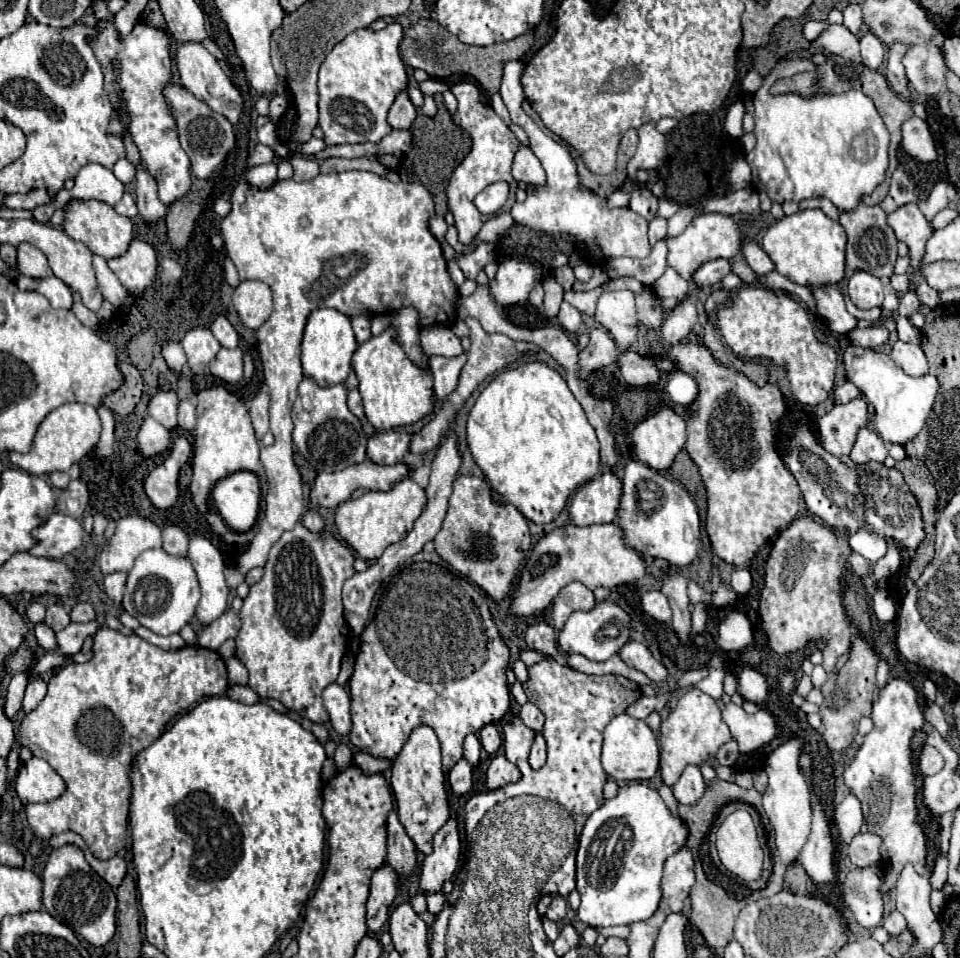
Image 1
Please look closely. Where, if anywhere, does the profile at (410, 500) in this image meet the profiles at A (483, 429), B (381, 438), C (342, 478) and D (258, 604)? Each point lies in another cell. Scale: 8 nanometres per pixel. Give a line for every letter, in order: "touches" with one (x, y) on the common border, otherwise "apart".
A: apart
B: apart
C: touches (391, 488)
D: touches (345, 542)

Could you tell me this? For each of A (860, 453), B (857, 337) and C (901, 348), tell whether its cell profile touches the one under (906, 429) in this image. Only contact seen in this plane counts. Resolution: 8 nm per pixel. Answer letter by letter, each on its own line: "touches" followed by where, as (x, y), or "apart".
A: touches (878, 434)
B: touches (863, 346)
C: touches (905, 370)

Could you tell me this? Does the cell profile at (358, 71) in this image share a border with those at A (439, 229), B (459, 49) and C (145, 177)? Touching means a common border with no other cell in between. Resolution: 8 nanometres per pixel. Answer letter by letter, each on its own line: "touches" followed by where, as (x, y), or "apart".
A: apart
B: touches (400, 53)
C: apart

